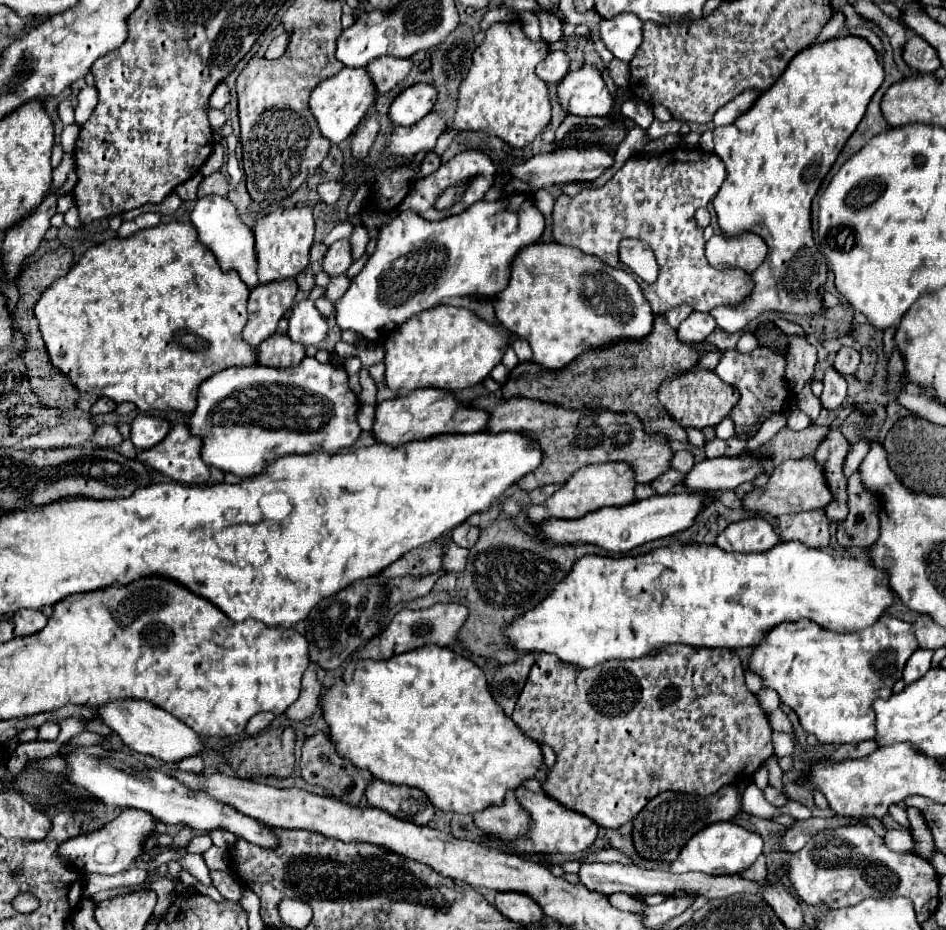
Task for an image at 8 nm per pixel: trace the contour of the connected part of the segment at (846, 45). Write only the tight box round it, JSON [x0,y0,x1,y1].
[712,35,884,333]

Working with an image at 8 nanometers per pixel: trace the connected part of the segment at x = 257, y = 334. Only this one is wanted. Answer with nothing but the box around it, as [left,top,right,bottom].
[242,279,298,347]

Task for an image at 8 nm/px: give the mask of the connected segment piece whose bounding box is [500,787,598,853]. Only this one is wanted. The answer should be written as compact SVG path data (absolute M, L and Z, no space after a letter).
M522 787L522 791L516 791L518 801L522 803L522 807L526 807L532 815L532 829L530 835L526 839L514 841L514 843L500 843L500 849L504 851L522 851L522 853L580 853L586 847L590 847L596 839L598 833L598 825L590 819L586 819L584 815L578 815L576 811L566 809L562 803L554 801L548 795L540 795L540 793L532 793L528 789Z

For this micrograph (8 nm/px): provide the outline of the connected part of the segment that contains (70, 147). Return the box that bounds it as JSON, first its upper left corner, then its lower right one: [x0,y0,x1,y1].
[62,123,80,153]

